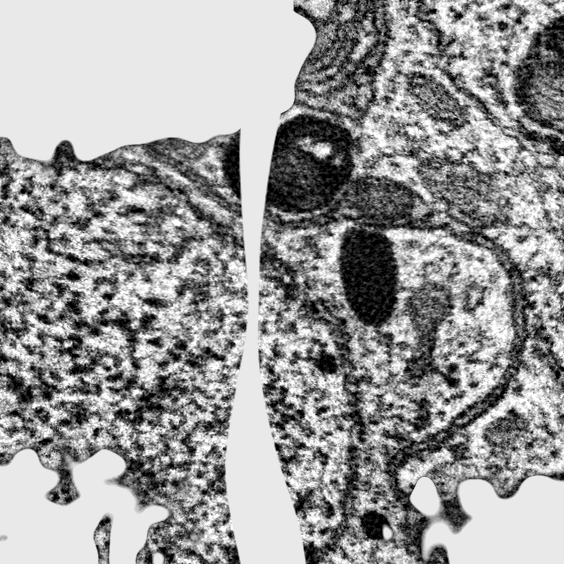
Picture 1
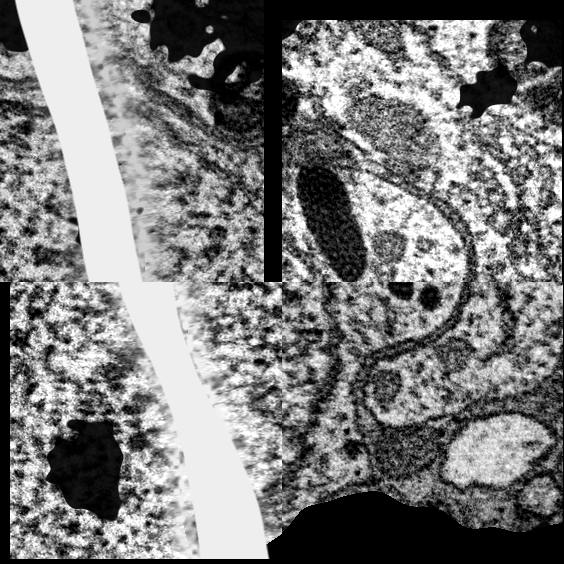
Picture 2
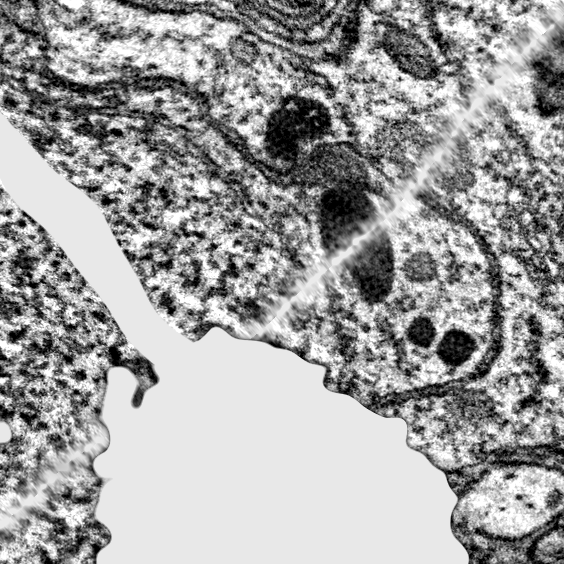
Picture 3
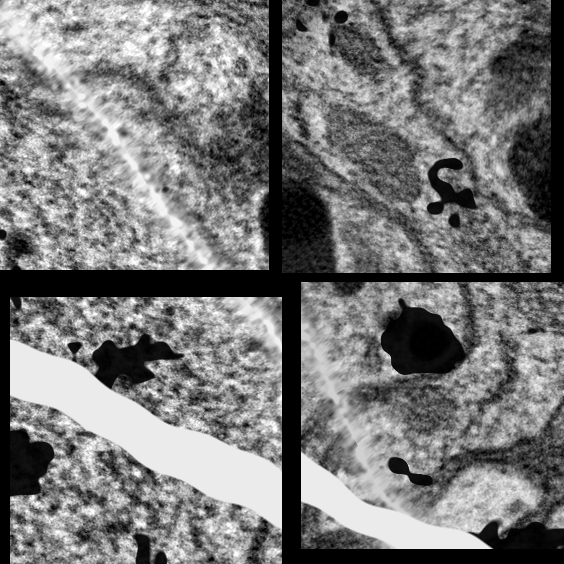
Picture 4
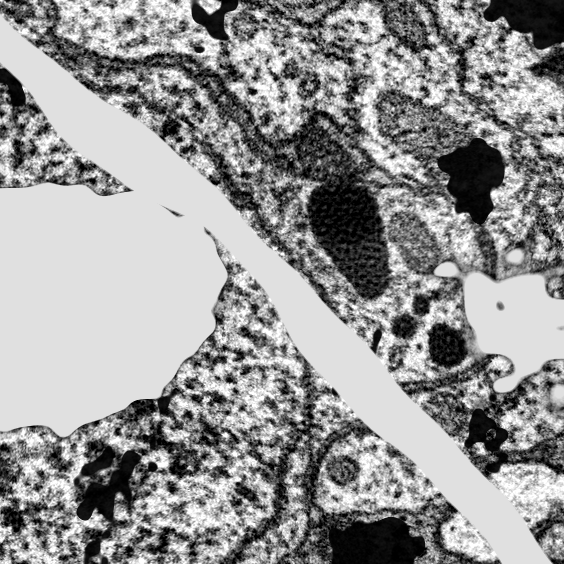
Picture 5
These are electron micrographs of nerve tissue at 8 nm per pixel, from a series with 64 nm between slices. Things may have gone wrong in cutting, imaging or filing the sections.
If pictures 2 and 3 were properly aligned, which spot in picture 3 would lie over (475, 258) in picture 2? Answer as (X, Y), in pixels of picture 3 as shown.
(505, 289)

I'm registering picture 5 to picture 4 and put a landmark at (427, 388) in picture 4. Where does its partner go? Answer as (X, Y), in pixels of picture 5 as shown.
(447, 395)

